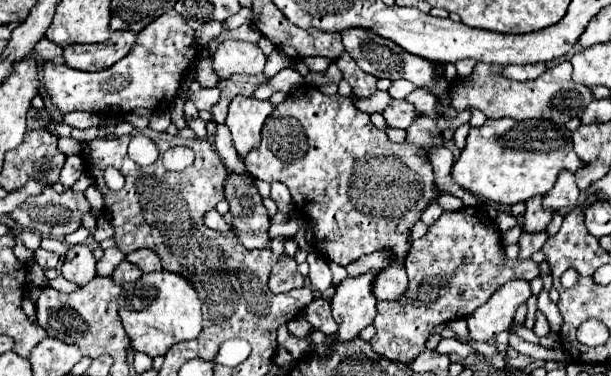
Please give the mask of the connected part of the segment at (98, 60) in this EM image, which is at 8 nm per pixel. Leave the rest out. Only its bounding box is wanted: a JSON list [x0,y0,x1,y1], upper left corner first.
[63,32,135,70]

